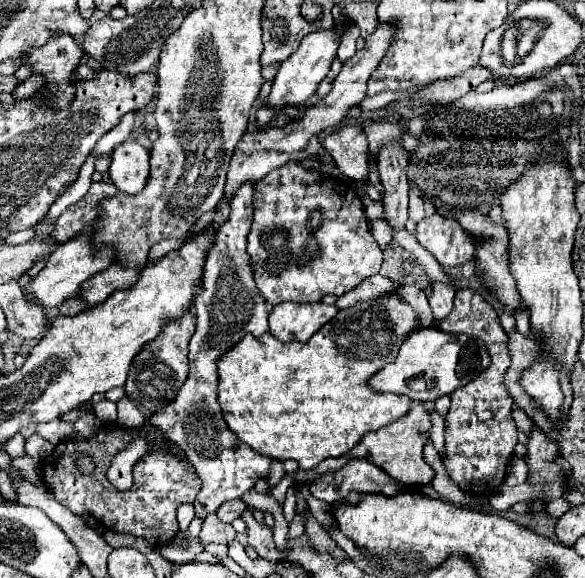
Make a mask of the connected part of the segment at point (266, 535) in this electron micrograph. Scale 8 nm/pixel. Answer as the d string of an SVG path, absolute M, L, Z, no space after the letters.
M250 509L242 513L242 519L248 525L248 545L252 545L262 558L270 561L283 561L284 554L277 549L273 541L273 530L264 523L258 523L252 517Z

